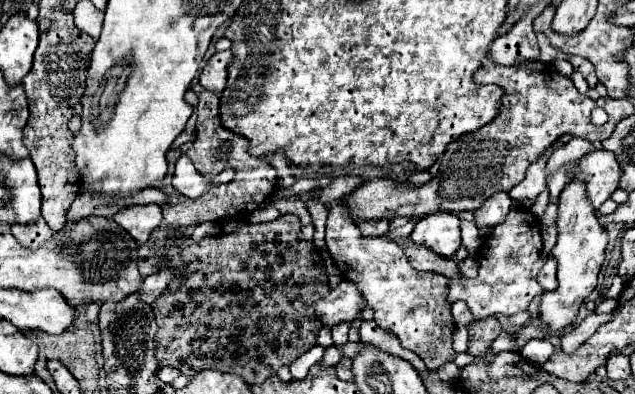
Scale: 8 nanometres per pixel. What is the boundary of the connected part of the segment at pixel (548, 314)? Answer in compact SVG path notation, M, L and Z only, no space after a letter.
M572 179L566 183L558 197L558 217L556 217L558 241L552 249L552 257L558 261L558 289L542 295L540 319L550 331L560 331L572 327L580 305L594 291L600 267L604 263L604 253L608 245L608 233L598 223L598 213L592 207L586 183L582 179Z

